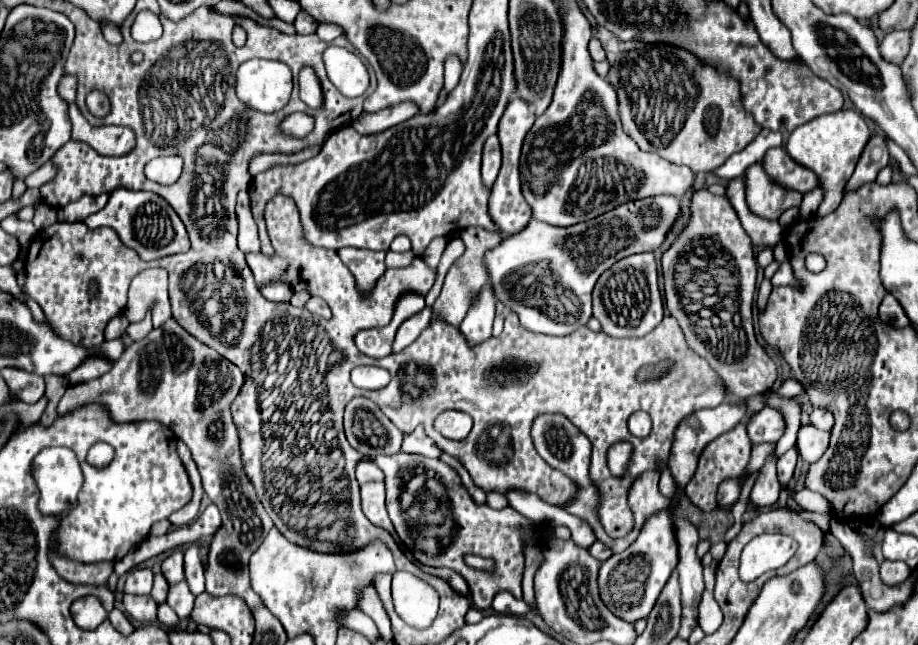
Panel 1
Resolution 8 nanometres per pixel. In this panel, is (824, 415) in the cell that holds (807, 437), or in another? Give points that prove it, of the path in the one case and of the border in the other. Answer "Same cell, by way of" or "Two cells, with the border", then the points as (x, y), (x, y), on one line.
Two cells, with the border (810, 424), (814, 426), (814, 428), (818, 428), (818, 430), (823, 430), (831, 433)

